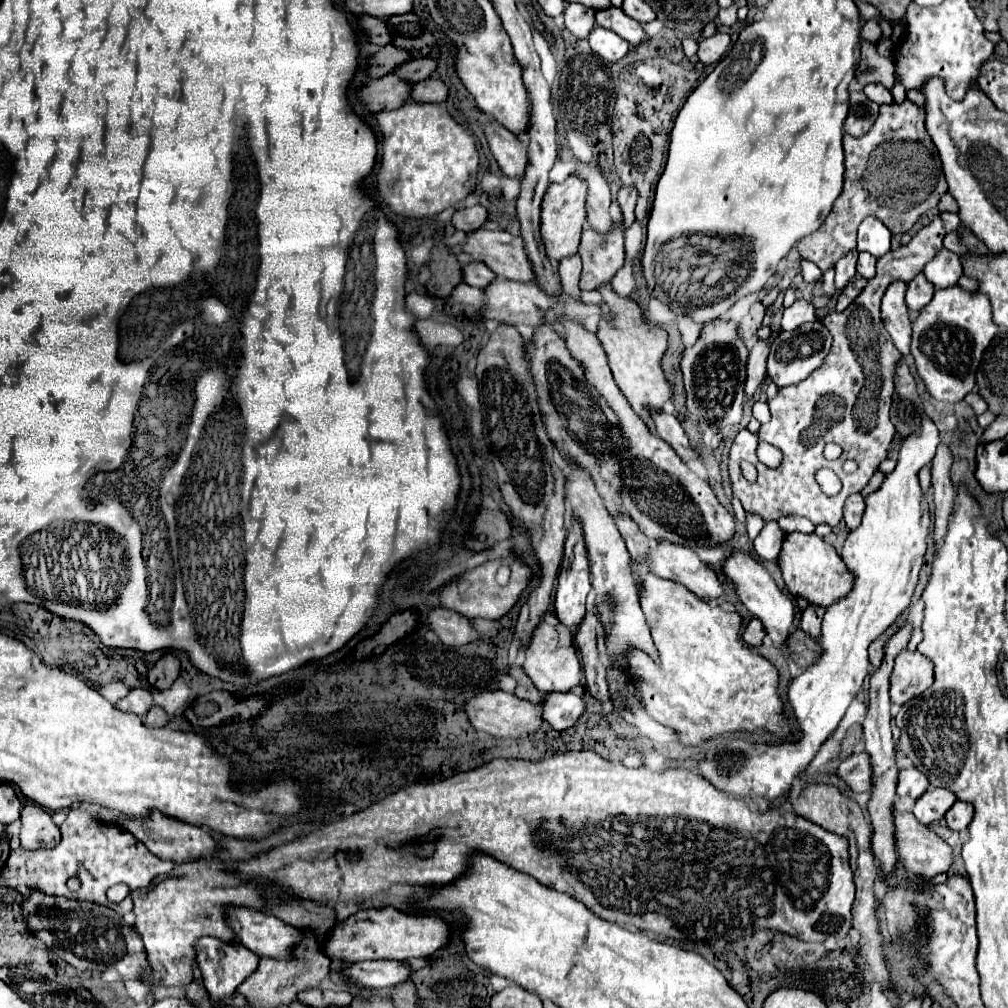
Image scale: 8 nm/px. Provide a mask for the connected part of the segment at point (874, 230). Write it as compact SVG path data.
M868 217L858 229L858 251L866 251L874 257L882 257L890 251L892 233L878 219Z

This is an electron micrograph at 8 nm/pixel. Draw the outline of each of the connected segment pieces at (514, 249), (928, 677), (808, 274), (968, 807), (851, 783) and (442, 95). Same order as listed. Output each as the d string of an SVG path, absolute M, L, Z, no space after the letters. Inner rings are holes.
M478 229L478 233L470 233L464 241L464 253L470 253L476 261L490 265L490 269L494 269L502 279L524 283L536 281L534 271L530 271L524 239L508 231Z
M902 651L890 677L892 703L904 705L934 683L934 665L918 651Z
M802 261L802 275L804 275L806 283L816 283L822 277L820 269L814 263L810 263L810 261Z
M956 801L956 803L952 805L952 809L946 813L946 823L948 823L950 829L962 831L962 829L966 829L966 827L970 825L972 817L974 817L974 807L972 807L972 803Z
M868 753L850 755L844 759L836 771L836 775L854 791L854 793L866 793L870 791L870 757Z
M426 79L420 83L414 83L412 99L420 103L444 103L448 99L448 87L442 79Z

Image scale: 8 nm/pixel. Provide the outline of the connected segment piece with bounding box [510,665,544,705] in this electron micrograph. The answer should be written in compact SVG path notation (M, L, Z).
M512 665L512 667L510 667L510 675L512 675L512 677L518 681L516 695L518 695L520 699L526 699L526 701L530 701L530 703L542 705L544 695L542 695L542 693L538 693L538 689L534 687L534 683L530 681L530 677L524 673L524 669L522 669L522 667Z

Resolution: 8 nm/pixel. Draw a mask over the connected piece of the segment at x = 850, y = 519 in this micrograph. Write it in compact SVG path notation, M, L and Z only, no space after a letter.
M854 493L850 499L846 499L846 505L844 505L844 521L846 521L848 531L860 525L862 513L864 513L864 499L860 493Z

